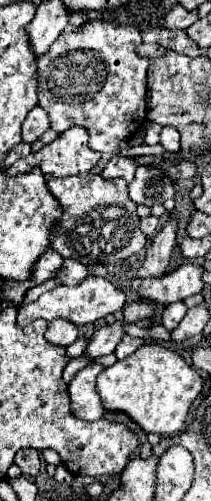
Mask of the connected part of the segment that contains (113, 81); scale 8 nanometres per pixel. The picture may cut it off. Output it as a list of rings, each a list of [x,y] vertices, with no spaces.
[[[90,20],[86,24],[82,24],[80,28],[72,30],[72,32],[62,32],[60,38],[52,44],[50,52],[46,52],[44,56],[38,58],[38,98],[40,98],[40,106],[48,112],[50,116],[50,122],[52,122],[52,130],[62,134],[64,130],[72,128],[72,126],[82,126],[88,130],[90,134],[90,146],[96,150],[96,152],[102,152],[102,154],[114,154],[122,144],[126,144],[130,140],[130,136],[134,136],[144,120],[146,120],[146,72],[148,72],[148,58],[142,58],[136,54],[136,46],[142,42],[142,36],[140,32],[130,26],[130,24],[110,24],[110,22],[98,22],[98,20]]]

